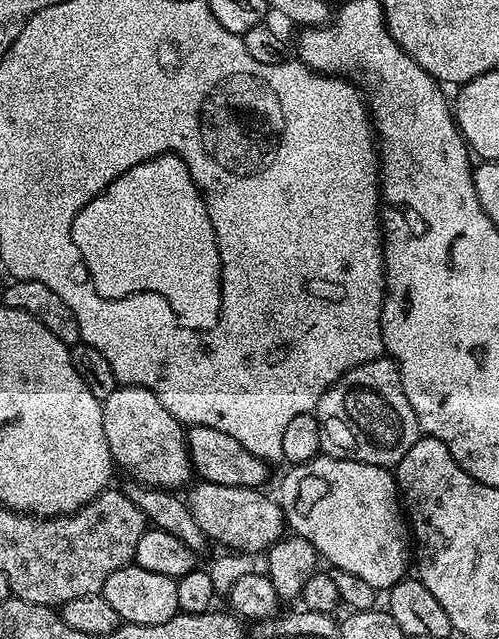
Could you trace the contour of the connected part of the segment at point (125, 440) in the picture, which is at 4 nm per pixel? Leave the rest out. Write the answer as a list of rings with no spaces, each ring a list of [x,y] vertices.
[[[119,385],[113,395],[103,401],[103,422],[112,462],[118,468],[120,465],[128,469],[130,476],[139,484],[153,489],[179,491],[192,480],[185,426],[161,407],[161,399],[157,399],[153,391],[136,385]]]

